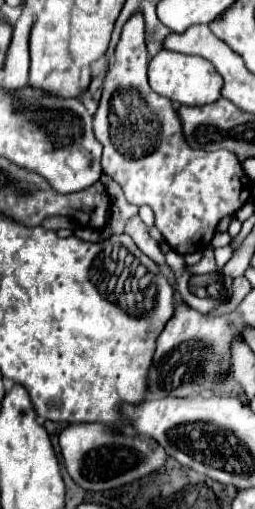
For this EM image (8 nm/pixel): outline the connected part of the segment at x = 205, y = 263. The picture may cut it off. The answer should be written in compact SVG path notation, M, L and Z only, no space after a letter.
M209 246L205 252L203 252L203 258L201 258L201 262L199 264L195 264L195 266L191 266L189 268L189 272L191 274L207 274L207 272L217 272L217 268L215 268L215 258L213 258L213 246Z

